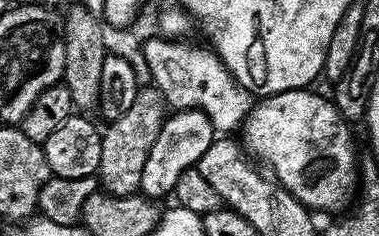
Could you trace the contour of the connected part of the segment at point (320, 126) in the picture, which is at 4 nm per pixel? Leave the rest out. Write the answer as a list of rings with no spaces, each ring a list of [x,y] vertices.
[[[310,88],[290,89],[256,100],[242,123],[241,141],[256,162],[275,169],[279,184],[302,205],[338,214],[352,204],[357,193],[355,137],[334,100],[326,101],[321,94],[311,92]]]

